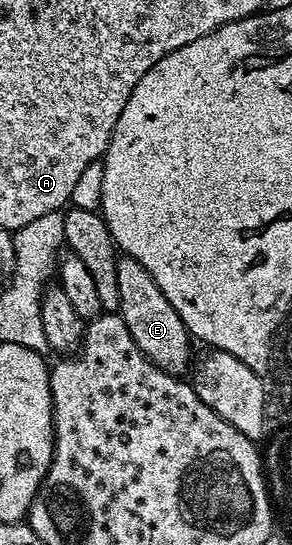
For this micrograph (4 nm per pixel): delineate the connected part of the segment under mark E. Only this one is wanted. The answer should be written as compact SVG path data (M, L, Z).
M121 254L118 255L115 266L115 282L119 285L119 314L131 338L135 338L135 346L139 346L141 353L152 364L159 366L159 370L178 378L184 377L191 368L194 345L183 318L179 318L175 306L171 306L171 302L163 298L163 290L155 286L155 278L151 278L151 274L147 274L147 270L143 270L143 266L135 262L135 258Z

